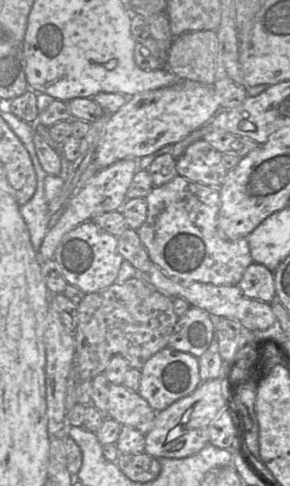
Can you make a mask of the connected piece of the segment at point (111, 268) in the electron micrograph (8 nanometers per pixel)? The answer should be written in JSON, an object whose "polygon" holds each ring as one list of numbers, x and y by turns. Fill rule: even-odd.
{"polygon":[[92,220,83,222,59,242,53,259,68,284,78,287,85,294,98,292,115,283,124,258,117,250,118,239,99,228]]}

